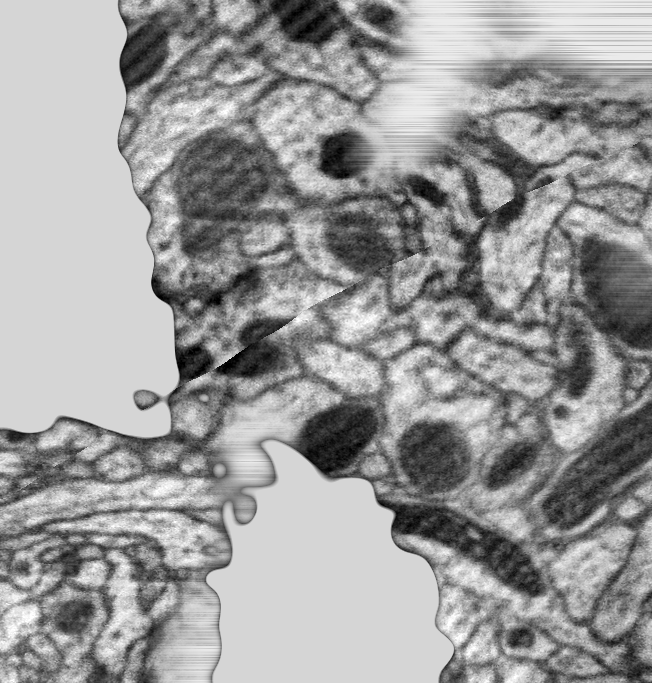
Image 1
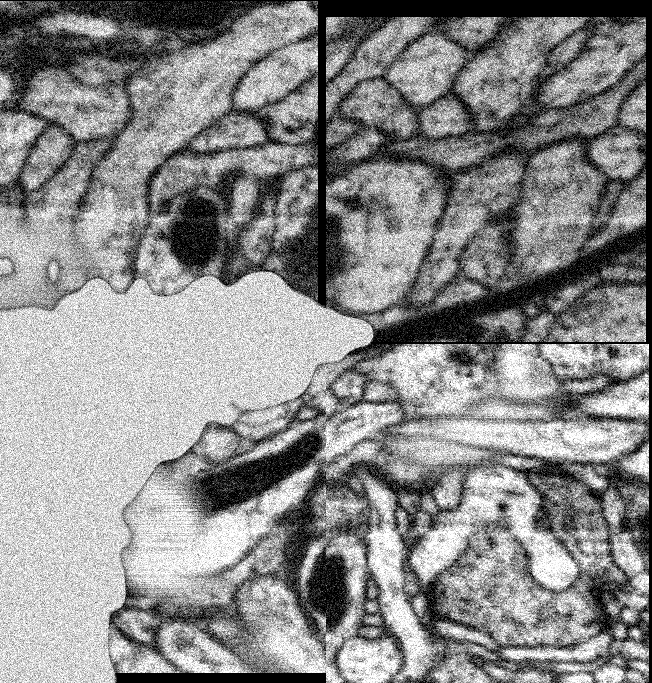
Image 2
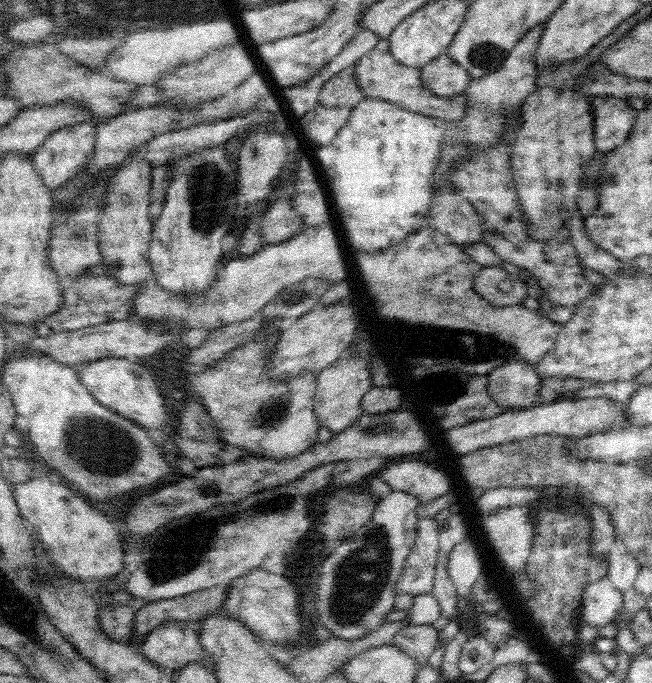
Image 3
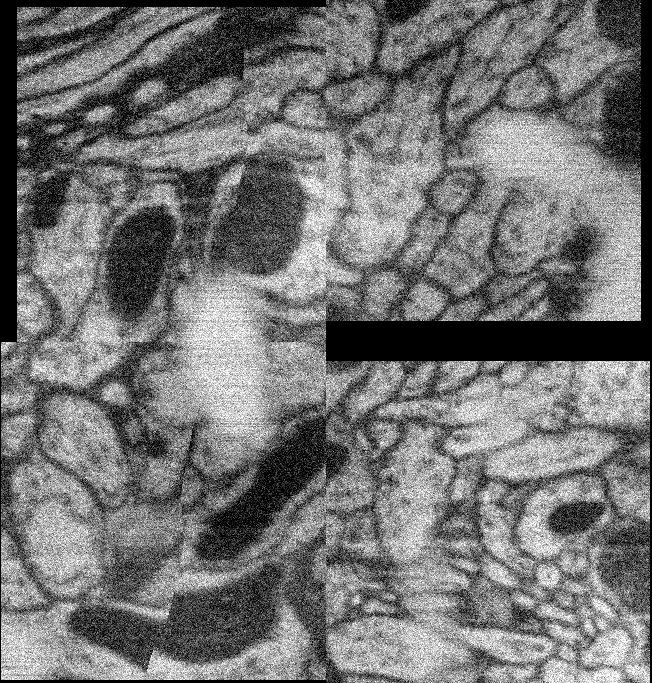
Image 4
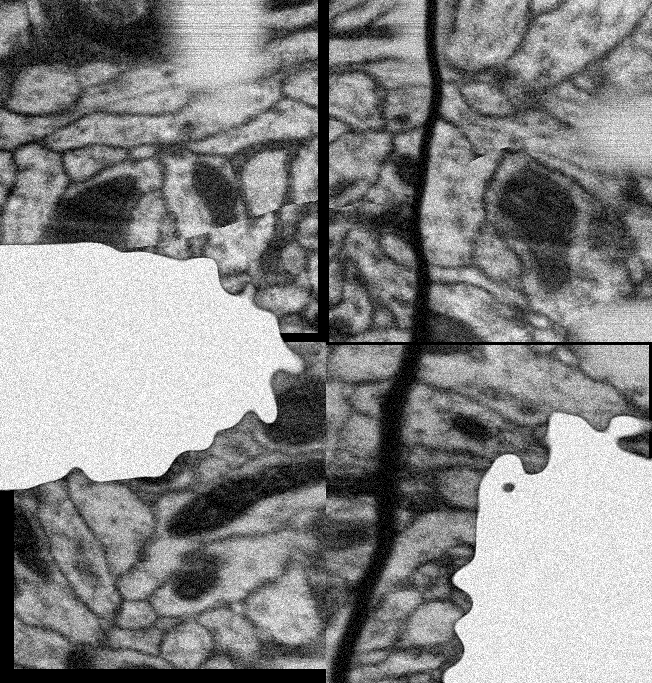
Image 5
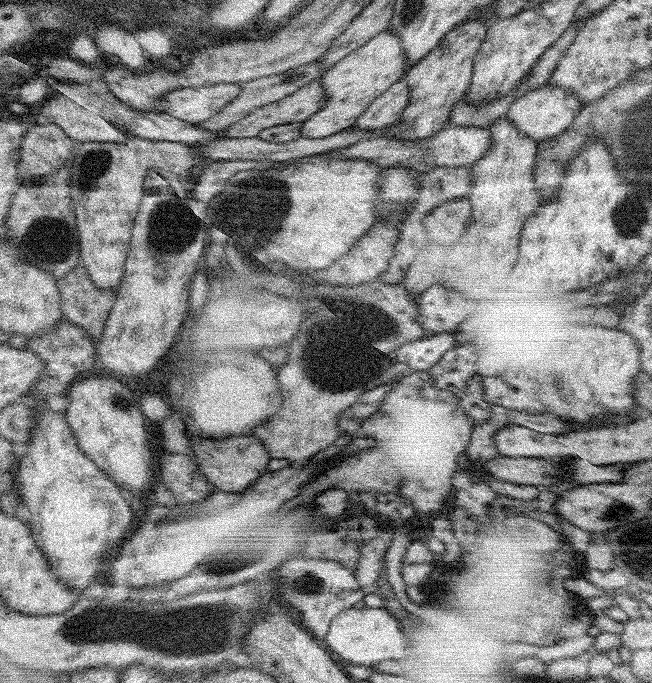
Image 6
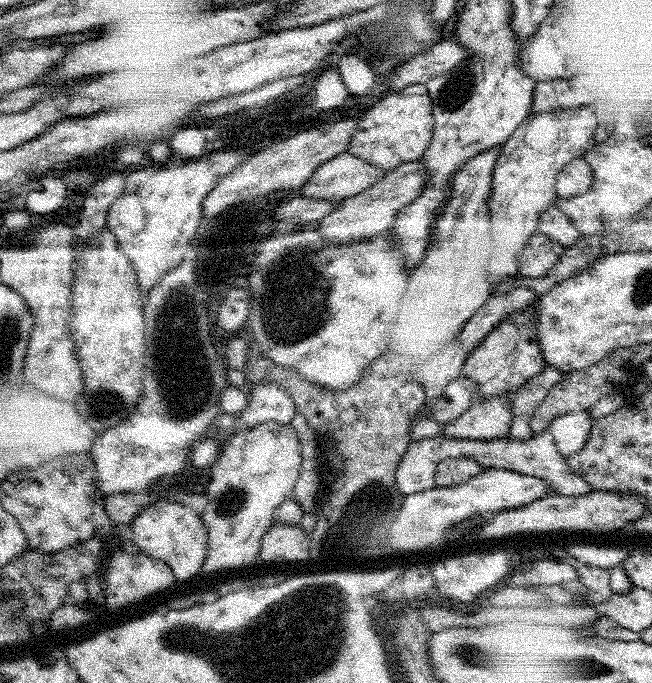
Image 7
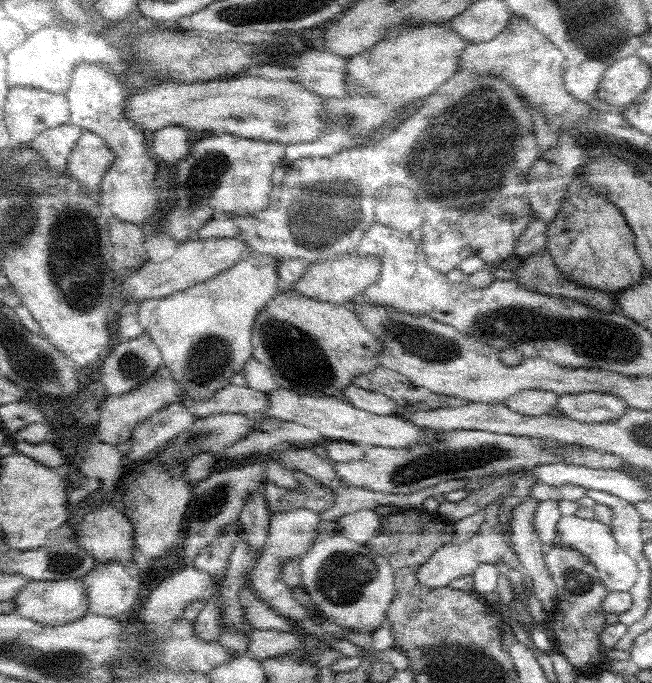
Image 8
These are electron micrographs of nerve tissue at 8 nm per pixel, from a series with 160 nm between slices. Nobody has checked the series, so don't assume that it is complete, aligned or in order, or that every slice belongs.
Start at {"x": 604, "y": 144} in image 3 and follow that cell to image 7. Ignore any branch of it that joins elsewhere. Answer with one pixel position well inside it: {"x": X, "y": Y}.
{"x": 578, "y": 177}

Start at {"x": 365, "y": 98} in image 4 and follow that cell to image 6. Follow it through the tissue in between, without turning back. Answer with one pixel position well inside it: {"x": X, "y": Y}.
{"x": 385, "y": 110}

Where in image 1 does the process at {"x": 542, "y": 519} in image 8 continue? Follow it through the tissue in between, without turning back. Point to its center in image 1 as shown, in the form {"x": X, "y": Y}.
{"x": 127, "y": 622}

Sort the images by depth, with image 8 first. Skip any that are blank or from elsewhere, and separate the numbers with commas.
8, 1, 5, 3, 2, 6, 4, 7

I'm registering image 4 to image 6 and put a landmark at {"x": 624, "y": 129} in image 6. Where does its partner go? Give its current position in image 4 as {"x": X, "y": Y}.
{"x": 620, "y": 94}

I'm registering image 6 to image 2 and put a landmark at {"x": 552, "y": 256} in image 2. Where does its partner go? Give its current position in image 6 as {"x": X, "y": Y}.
{"x": 506, "y": 226}

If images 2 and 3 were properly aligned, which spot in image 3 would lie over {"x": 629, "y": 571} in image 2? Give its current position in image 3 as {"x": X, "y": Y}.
{"x": 595, "y": 586}

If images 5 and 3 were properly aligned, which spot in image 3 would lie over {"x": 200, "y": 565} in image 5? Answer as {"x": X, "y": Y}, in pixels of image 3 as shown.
{"x": 170, "y": 552}

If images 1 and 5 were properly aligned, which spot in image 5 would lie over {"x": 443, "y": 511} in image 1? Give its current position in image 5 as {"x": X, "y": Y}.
{"x": 284, "y": 461}

